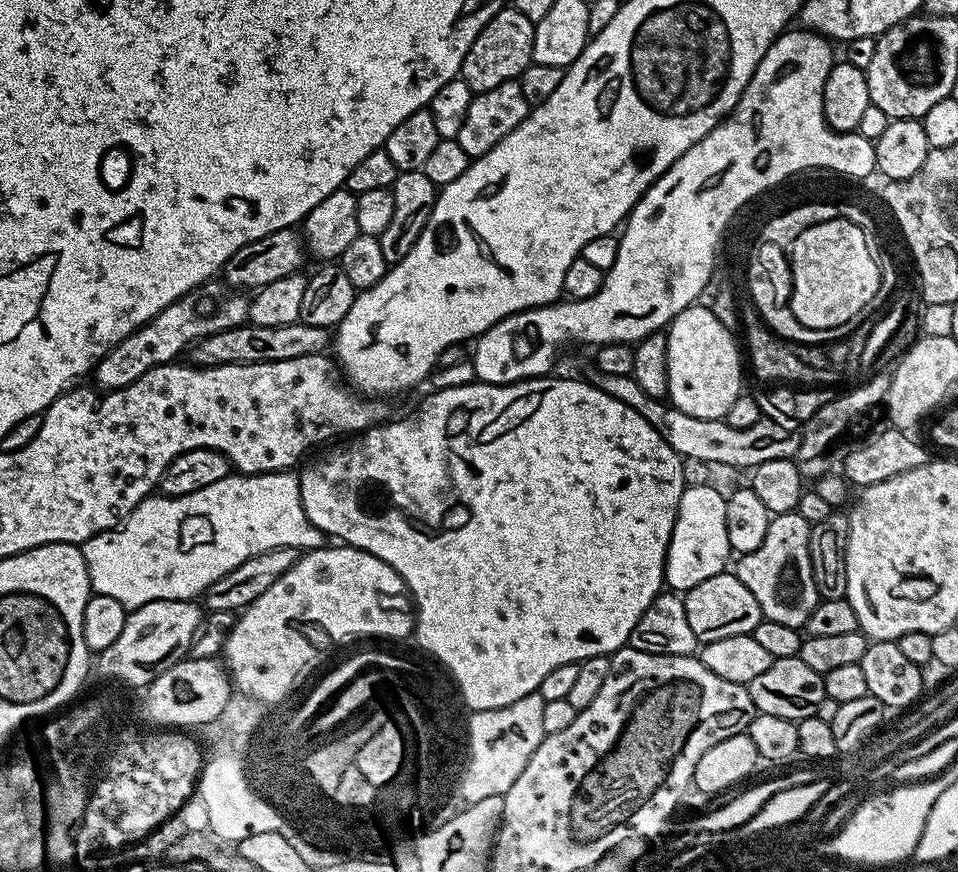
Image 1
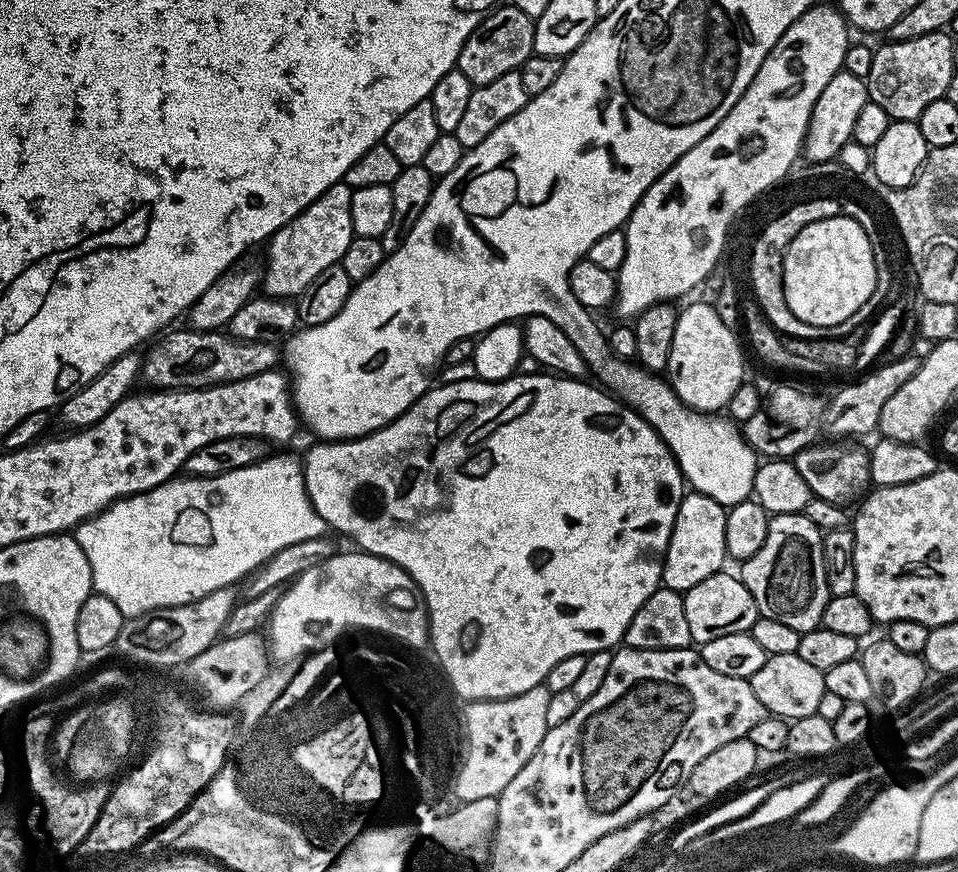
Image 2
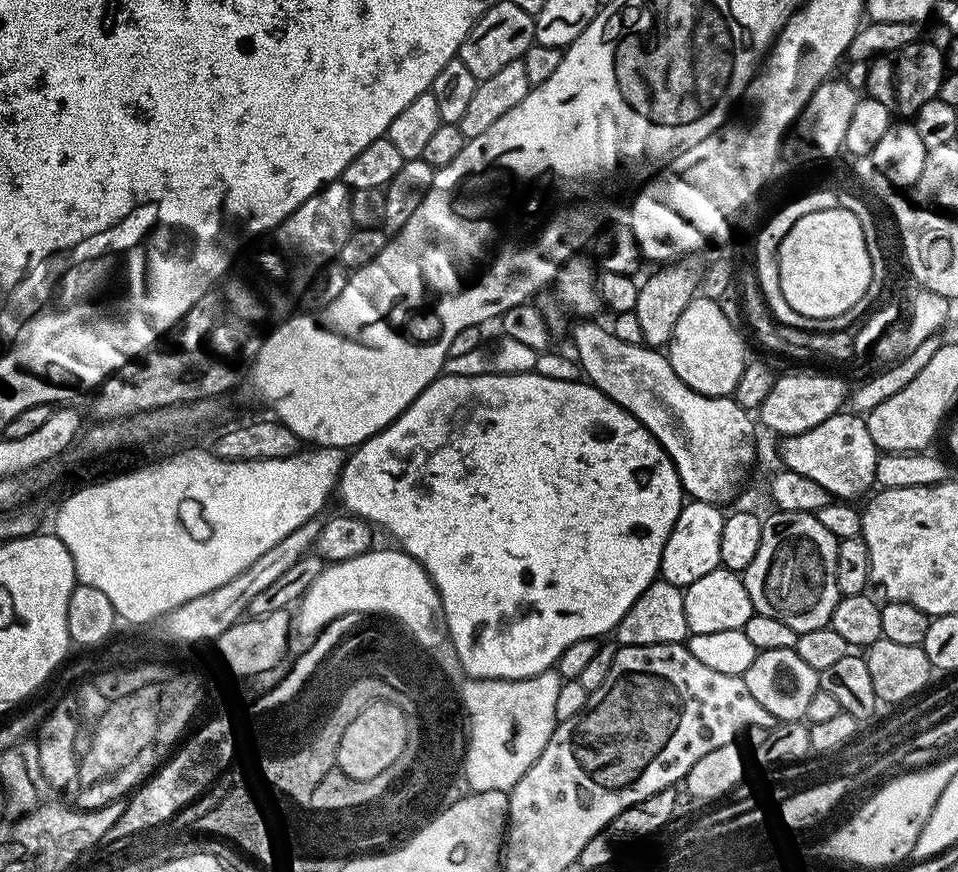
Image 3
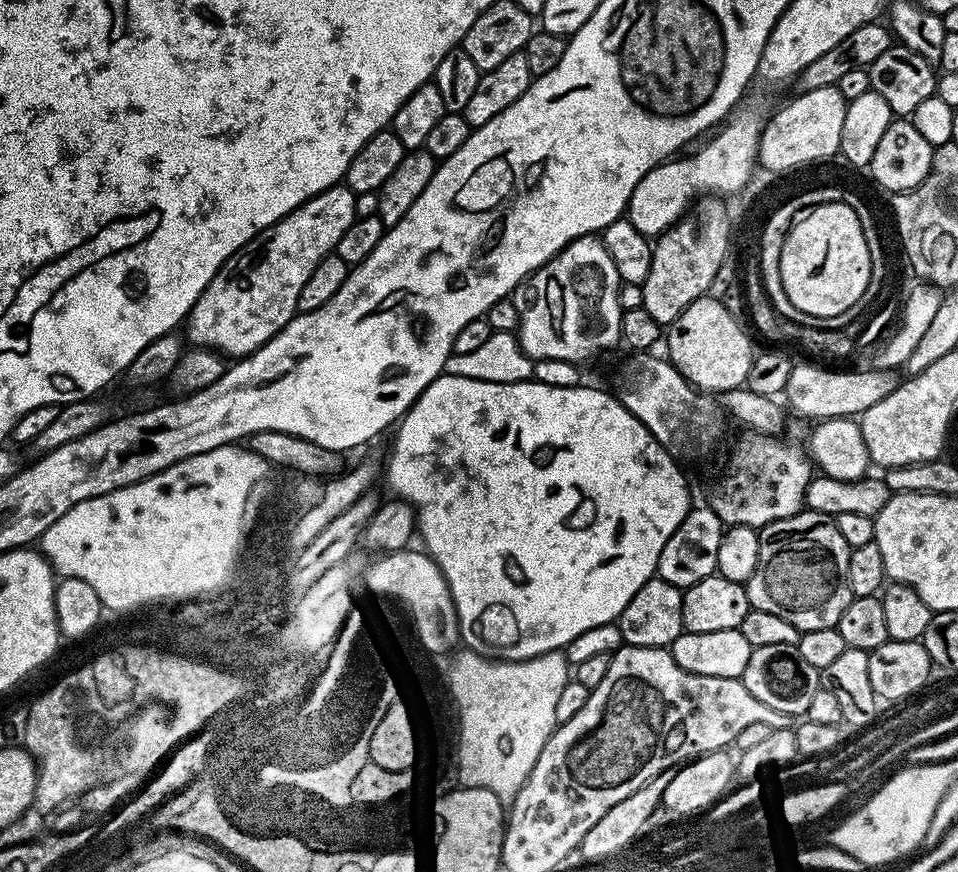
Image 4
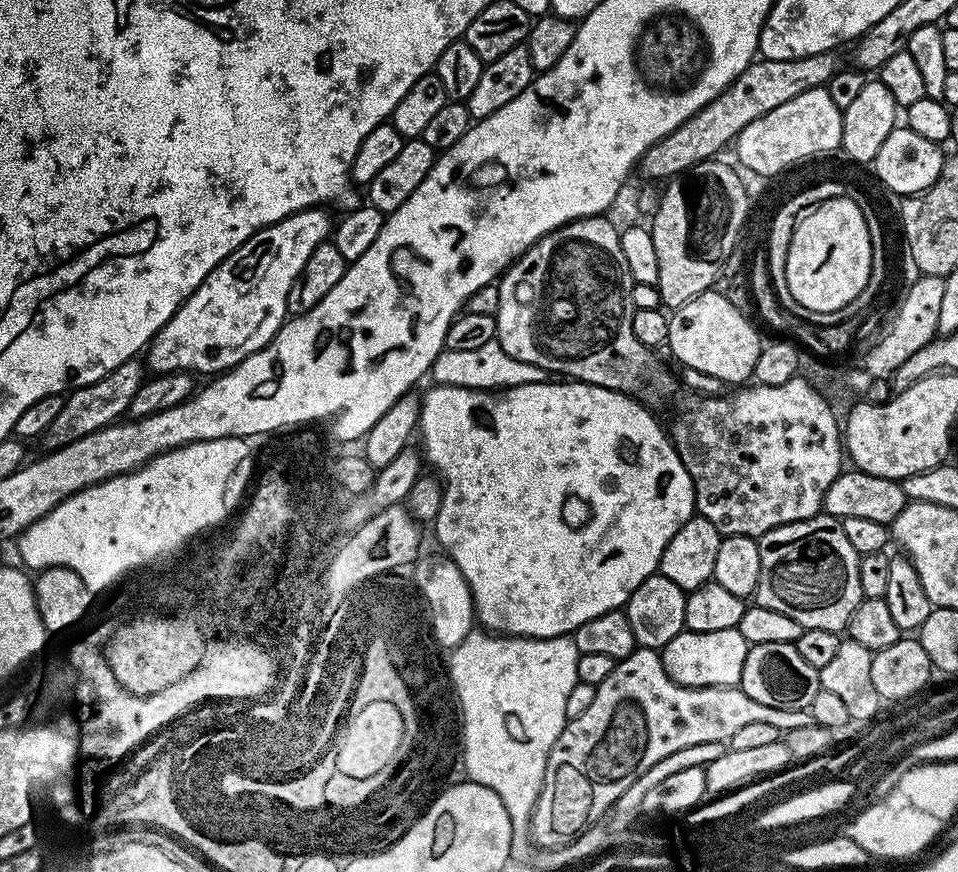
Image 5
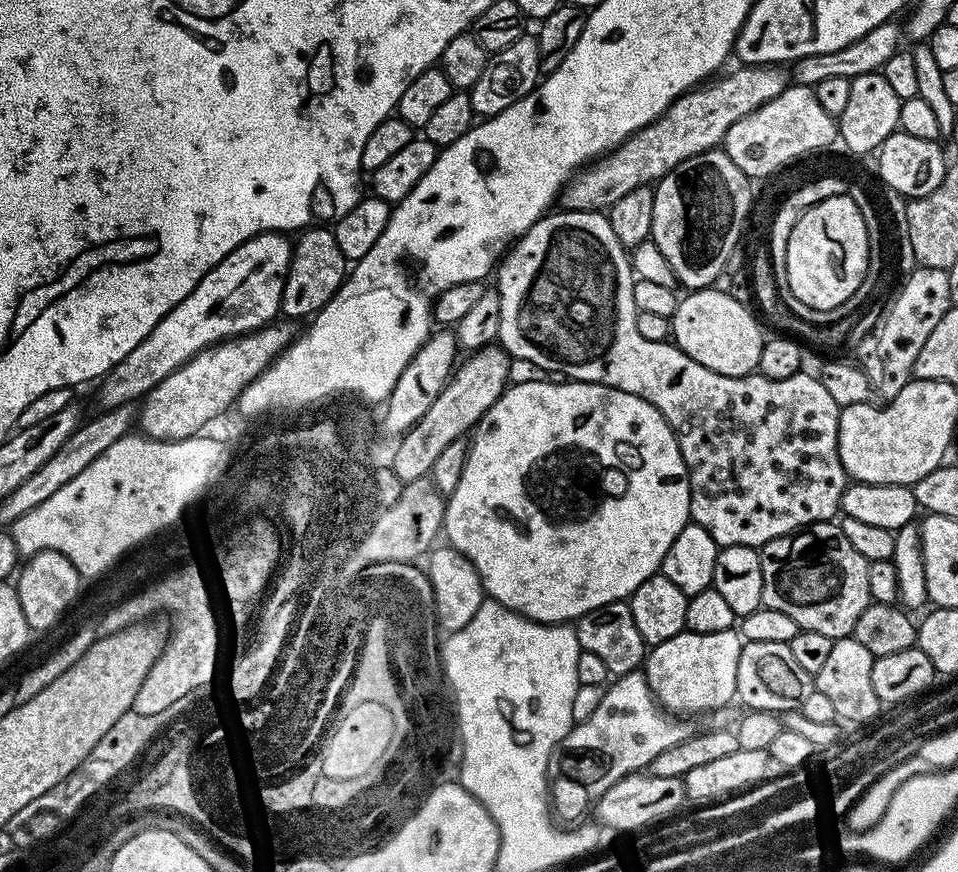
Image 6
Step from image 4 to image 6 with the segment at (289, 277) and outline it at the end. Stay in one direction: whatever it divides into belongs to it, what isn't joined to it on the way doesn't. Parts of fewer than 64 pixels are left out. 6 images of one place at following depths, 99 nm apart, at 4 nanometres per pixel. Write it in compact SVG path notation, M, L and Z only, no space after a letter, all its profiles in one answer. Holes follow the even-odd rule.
M264 232L248 239L229 256L224 257L222 262L218 262L218 266L211 268L200 279L198 286L194 286L189 296L182 298L178 306L174 306L166 313L158 322L158 326L154 326L154 330L150 330L150 334L146 334L146 338L142 338L142 342L138 342L138 346L134 346L134 350L130 350L130 354L126 354L126 358L122 358L122 362L115 364L107 376L99 381L101 404L99 407L107 410L139 401L154 390L164 378L190 362L200 352L271 325L281 315L282 290L286 274L290 270L292 249L291 239L287 235Z

